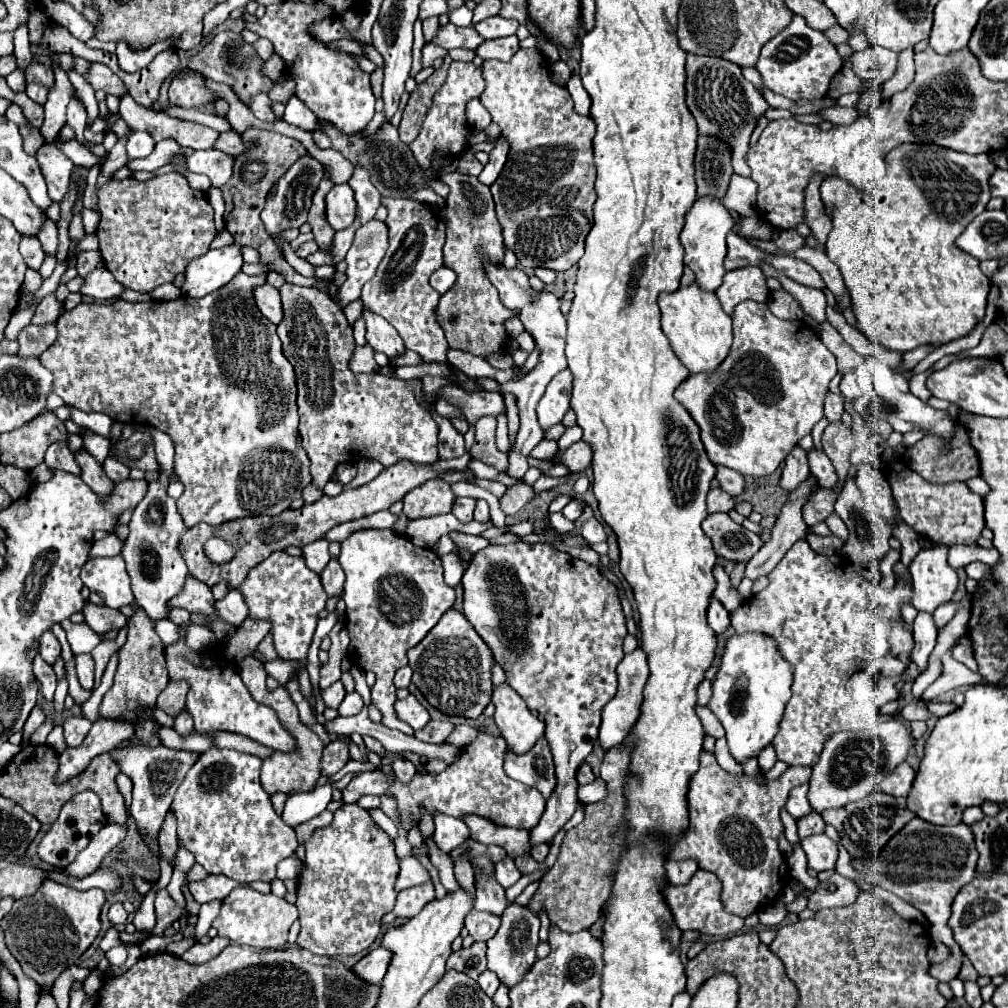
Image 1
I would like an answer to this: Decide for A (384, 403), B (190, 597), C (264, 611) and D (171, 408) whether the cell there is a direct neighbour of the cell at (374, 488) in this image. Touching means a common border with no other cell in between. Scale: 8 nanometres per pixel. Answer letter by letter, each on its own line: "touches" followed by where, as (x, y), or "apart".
A: touches (409, 461)
B: touches (199, 579)
C: touches (257, 564)
D: touches (237, 518)

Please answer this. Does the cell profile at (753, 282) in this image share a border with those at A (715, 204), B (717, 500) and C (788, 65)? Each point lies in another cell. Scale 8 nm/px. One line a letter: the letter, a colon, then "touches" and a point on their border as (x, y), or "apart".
A: touches (721, 281)
B: apart
C: apart

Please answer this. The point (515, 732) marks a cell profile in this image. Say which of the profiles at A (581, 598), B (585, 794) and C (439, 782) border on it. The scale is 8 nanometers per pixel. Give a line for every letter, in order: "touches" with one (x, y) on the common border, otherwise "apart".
A: touches (527, 706)
B: apart
C: touches (505, 742)

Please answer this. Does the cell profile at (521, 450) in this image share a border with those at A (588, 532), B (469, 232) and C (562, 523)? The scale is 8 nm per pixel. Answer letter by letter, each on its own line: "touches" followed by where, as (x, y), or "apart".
A: apart
B: touches (490, 281)
C: apart

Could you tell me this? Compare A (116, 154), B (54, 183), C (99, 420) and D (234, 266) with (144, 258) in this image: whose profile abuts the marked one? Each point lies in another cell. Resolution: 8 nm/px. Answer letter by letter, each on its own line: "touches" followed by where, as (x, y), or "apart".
A: touches (106, 183)
B: apart
C: apart
D: touches (194, 258)

